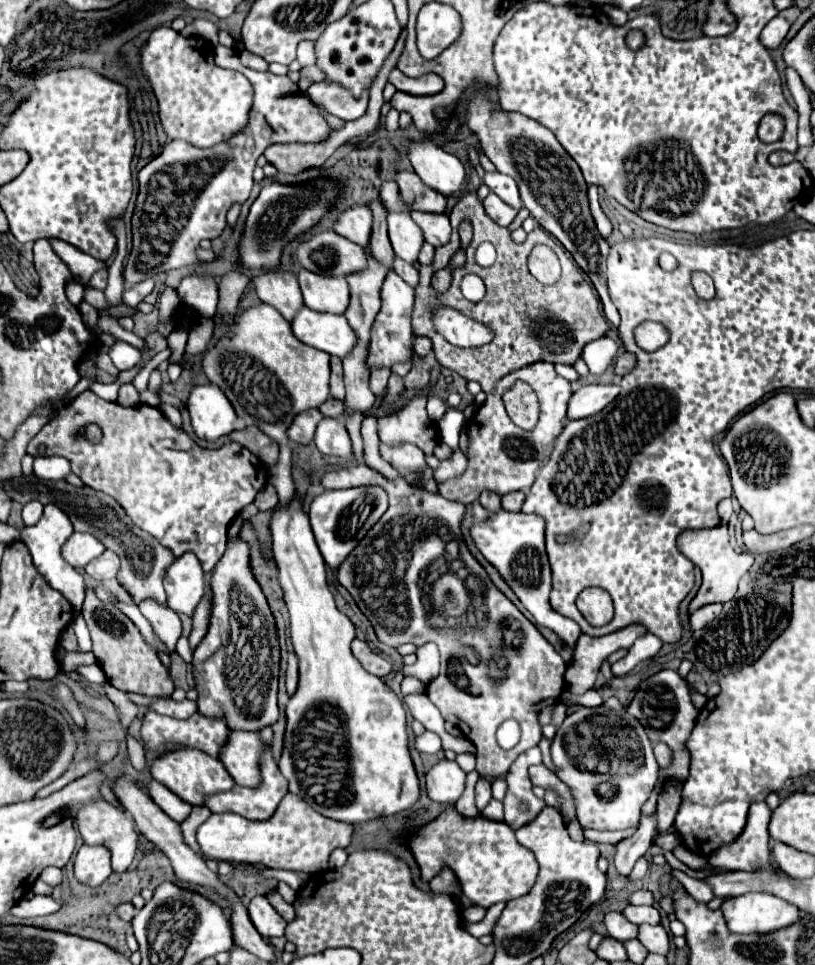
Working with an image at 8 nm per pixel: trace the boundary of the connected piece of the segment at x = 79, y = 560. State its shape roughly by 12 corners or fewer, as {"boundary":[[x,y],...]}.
{"boundary":[[74,532],[62,544],[62,558],[84,568],[104,546],[92,534]]}

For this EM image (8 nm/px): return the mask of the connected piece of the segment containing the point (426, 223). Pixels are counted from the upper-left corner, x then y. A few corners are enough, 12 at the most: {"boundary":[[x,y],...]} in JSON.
{"boundary":[[412,212],[424,240],[438,248],[450,240],[446,214]]}

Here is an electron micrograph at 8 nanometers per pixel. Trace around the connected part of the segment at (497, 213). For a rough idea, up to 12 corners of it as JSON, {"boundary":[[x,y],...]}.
{"boundary":[[494,192],[484,200],[486,214],[508,226],[520,212],[502,202]]}

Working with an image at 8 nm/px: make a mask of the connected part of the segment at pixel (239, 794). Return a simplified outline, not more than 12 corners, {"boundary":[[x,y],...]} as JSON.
{"boundary":[[260,730],[260,786],[204,798],[214,814],[262,822],[288,794],[272,755],[273,731]]}

